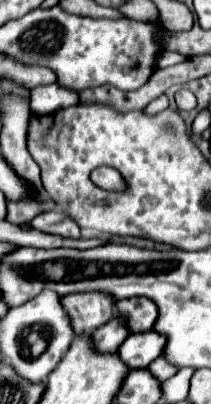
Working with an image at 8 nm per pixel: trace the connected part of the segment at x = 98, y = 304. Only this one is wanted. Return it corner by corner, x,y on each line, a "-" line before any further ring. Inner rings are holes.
72,293
60,299
72,321
74,335
92,333
114,317
114,299
104,293

